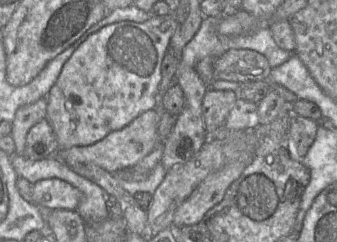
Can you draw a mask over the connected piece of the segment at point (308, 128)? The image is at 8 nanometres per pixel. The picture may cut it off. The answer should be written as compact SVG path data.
M293 114L290 118L289 153L296 161L303 161L311 147L318 129L318 122Z

